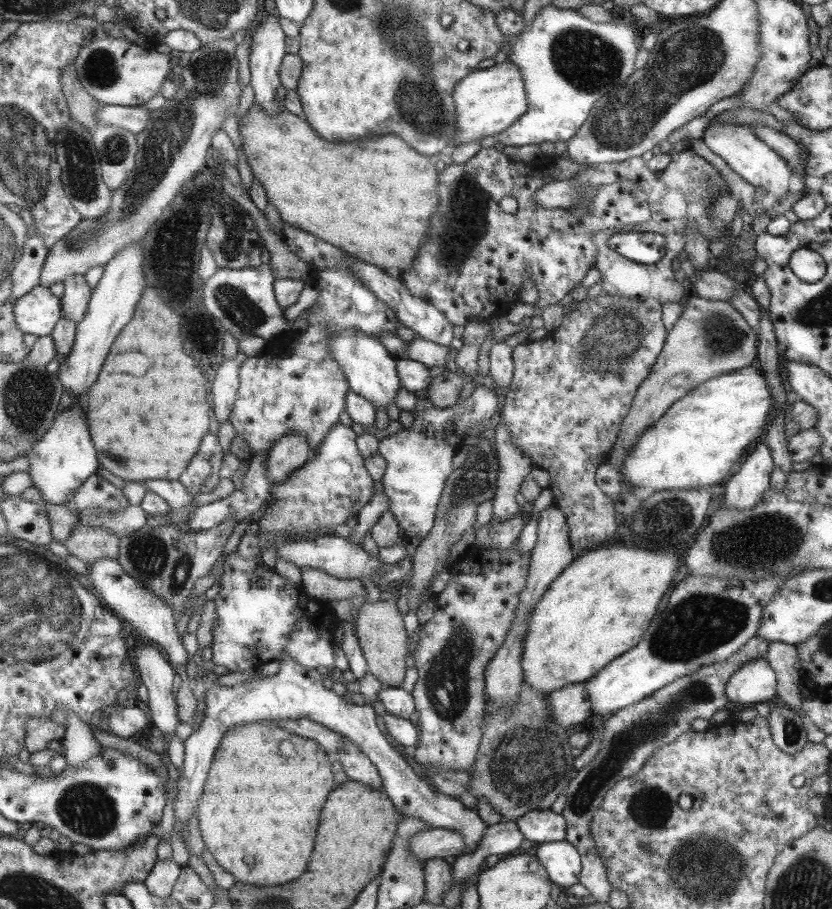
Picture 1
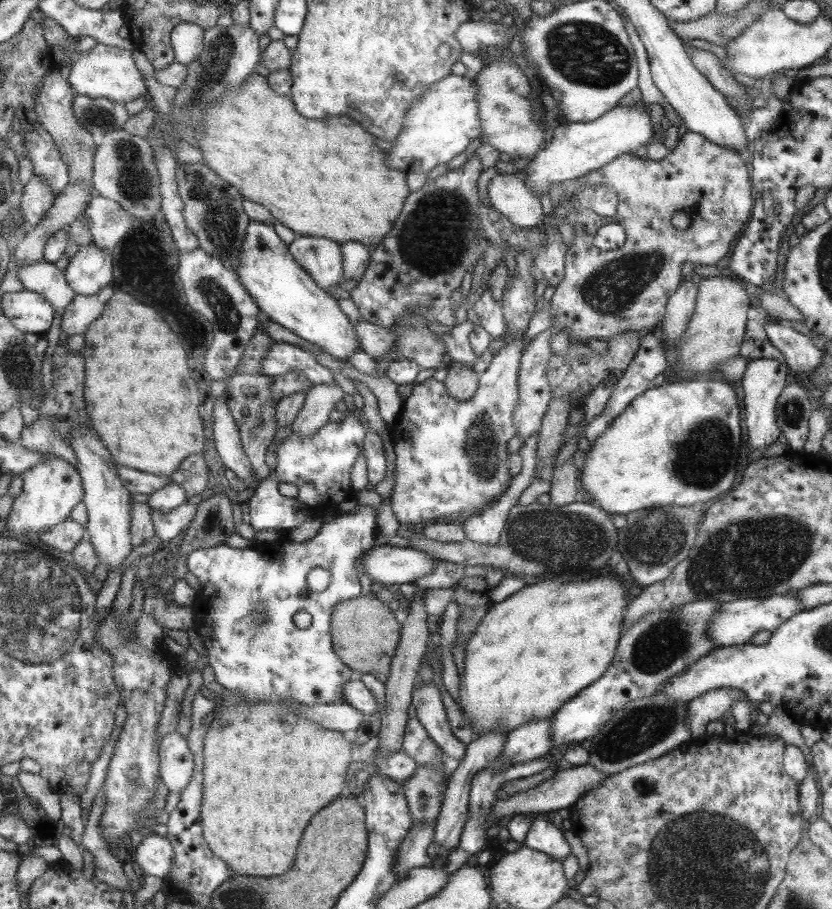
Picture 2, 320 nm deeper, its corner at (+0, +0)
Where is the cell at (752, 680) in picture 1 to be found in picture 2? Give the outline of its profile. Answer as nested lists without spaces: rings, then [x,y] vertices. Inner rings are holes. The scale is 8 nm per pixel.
[[[736,688],[709,690],[690,700],[686,704],[687,722],[685,723],[688,731],[691,732],[691,738],[703,735],[708,723],[723,719],[737,699],[748,702],[744,693]]]

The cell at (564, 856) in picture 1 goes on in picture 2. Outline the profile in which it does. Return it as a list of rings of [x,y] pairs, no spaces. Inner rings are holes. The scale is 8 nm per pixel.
[[[540,815],[532,816],[531,824],[522,842],[525,847],[544,852],[561,862],[569,854],[569,846],[561,830],[555,828],[551,822],[547,822]]]

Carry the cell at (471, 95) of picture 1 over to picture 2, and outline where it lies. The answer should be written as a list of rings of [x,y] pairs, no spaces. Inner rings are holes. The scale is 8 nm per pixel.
[[[451,73],[429,86],[429,90],[421,96],[421,100],[413,102],[400,134],[392,140],[391,148],[386,150],[389,156],[389,169],[408,175],[409,173],[427,173],[439,164],[447,164],[452,158],[461,154],[468,143],[481,132],[478,113],[477,84],[474,79],[454,76]]]

